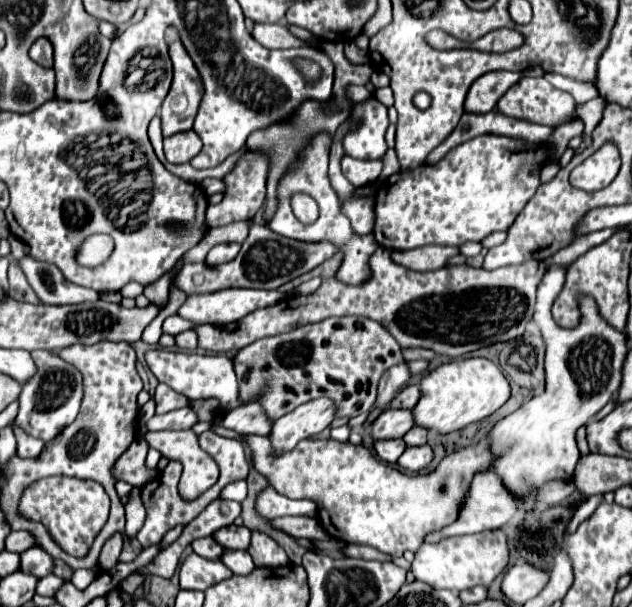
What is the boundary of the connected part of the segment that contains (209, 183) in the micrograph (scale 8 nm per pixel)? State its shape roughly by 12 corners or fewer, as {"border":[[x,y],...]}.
{"border":[[206,178],[202,188],[207,196],[223,193],[226,189],[222,180]]}

